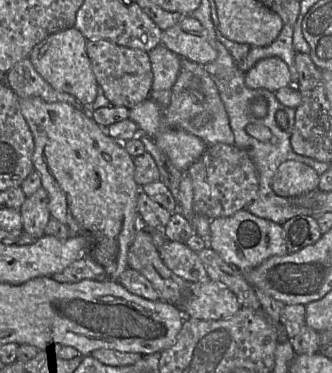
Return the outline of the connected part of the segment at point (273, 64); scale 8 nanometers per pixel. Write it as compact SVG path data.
M267 57L245 73L245 84L251 89L264 88L276 92L280 88L291 86L291 75L282 59Z

